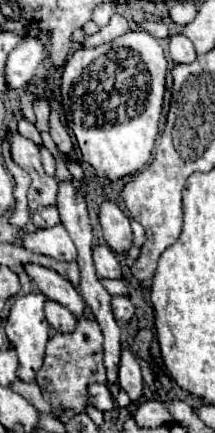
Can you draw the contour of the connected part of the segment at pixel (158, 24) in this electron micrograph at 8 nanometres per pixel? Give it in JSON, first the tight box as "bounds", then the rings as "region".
{"bounds":[138,21,170,38],"region":[[[144,21],[138,24],[143,30],[149,32],[157,38],[167,38],[170,36],[168,27],[162,21],[148,22]]]}

